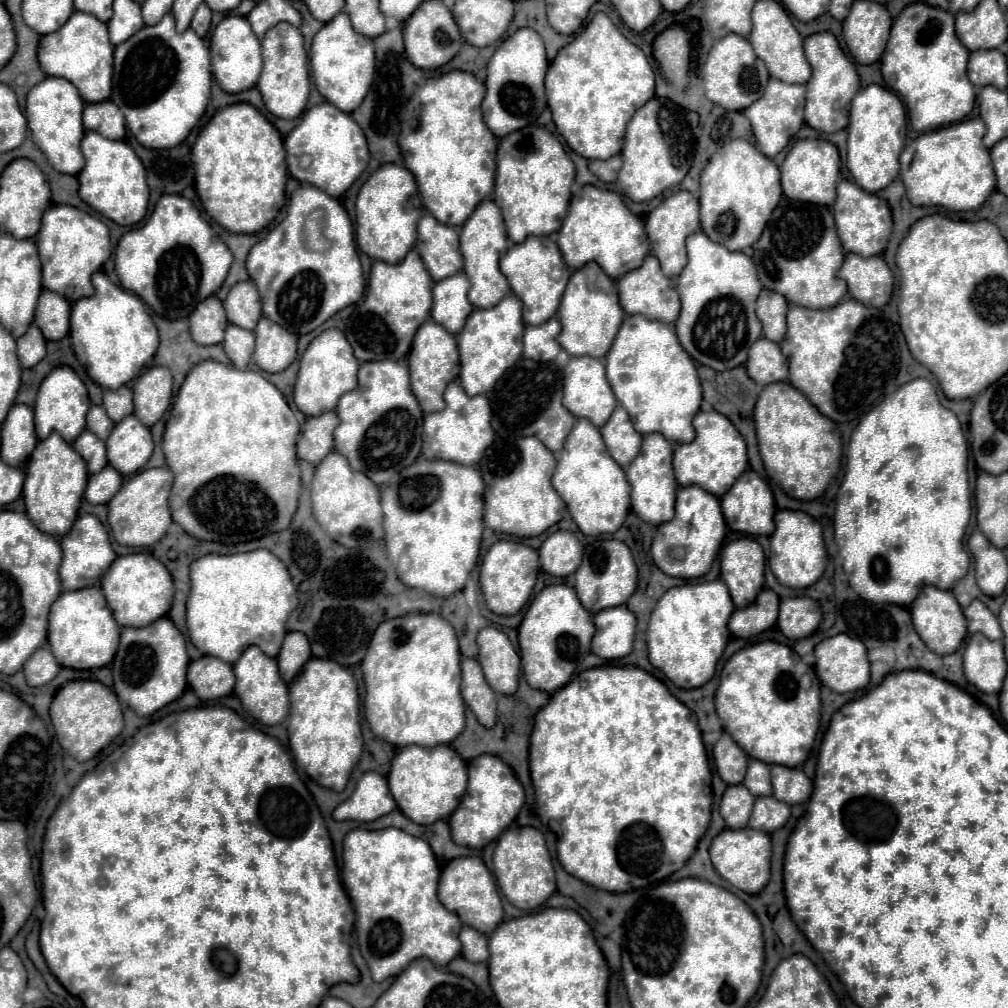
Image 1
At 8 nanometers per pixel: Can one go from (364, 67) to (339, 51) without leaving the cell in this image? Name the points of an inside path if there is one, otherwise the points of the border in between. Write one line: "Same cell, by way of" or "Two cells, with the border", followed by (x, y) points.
Same cell, by way of (356, 60)

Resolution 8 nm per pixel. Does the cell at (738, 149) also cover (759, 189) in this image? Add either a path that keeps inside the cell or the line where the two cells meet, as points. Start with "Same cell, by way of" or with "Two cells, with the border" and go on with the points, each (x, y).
Same cell, by way of (751, 154)

